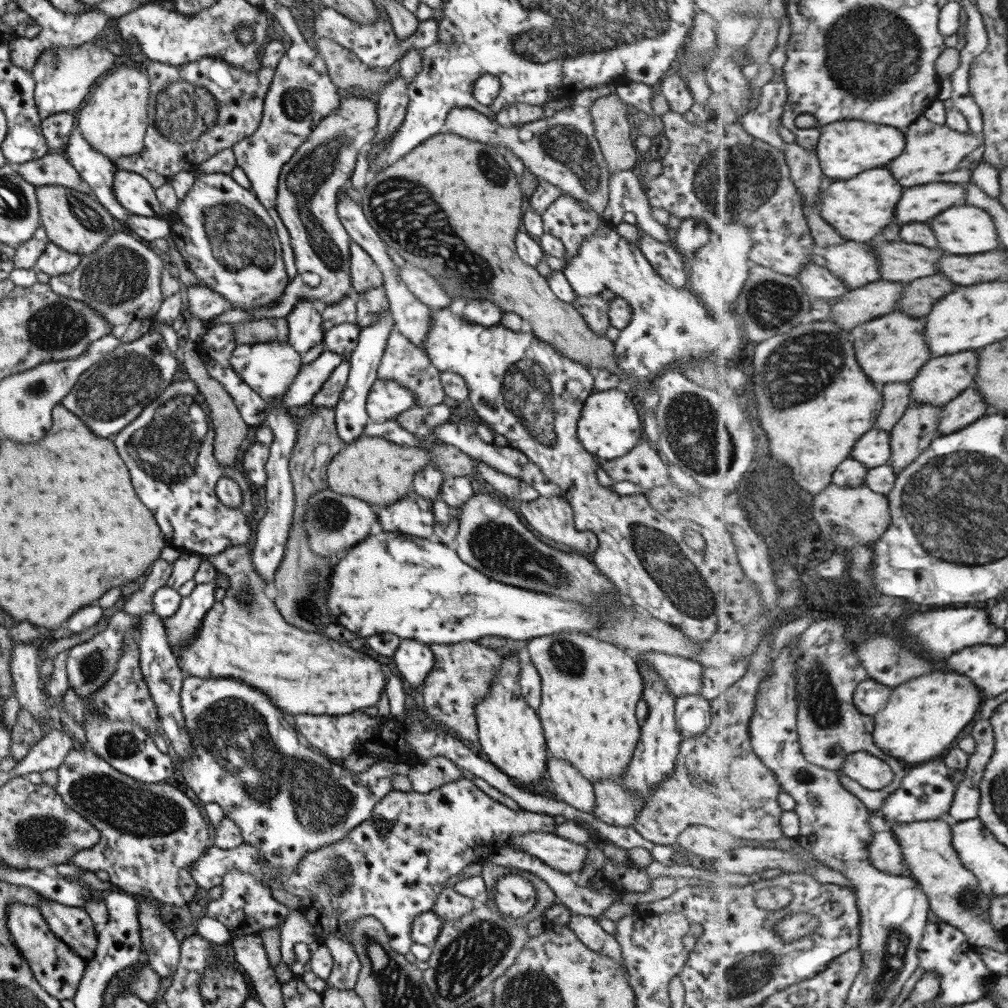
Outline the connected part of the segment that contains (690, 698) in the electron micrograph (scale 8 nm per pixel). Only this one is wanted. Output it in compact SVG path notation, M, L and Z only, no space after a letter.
M698 694L683 695L674 700L674 722L683 738L703 733L710 724L710 704Z

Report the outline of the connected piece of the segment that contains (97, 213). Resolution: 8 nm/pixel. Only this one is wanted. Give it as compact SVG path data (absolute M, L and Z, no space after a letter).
M36 186L34 195L40 226L43 227L48 242L69 254L80 257L92 254L105 243L105 239L119 230L117 220L89 194L63 186Z

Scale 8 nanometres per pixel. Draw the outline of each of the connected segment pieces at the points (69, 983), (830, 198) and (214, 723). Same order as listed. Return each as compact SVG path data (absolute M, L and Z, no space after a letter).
M13 902L5 908L5 921L10 936L23 958L29 963L29 969L42 990L57 1001L72 1000L78 982L85 970L84 960L49 930L43 915L36 907Z
M875 168L849 182L833 181L821 195L821 216L836 227L845 239L867 243L879 238L885 226L895 222L895 206L901 200L903 186L897 184L893 174L887 168Z
M185 676L182 680L180 693L179 693L179 708L184 720L184 726L190 737L192 754L187 761L180 761L180 771L185 779L185 785L195 793L195 796L203 802L215 803L221 807L222 813L225 817L229 818L241 832L242 842L251 844L250 846L256 847L260 856L269 864L269 866L276 870L281 870L281 874L289 874L293 867L295 867L301 858L310 851L318 850L323 846L337 842L341 838L345 838L345 834L349 830L359 826L366 818L369 818L371 809L385 797L392 790L390 776L392 774L401 774L406 777L412 766L410 764L395 763L389 761L378 761L371 765L363 772L354 773L342 767L338 762L331 762L328 758L312 750L307 744L302 742L298 733L285 722L283 719L283 711L277 706L273 705L269 695L261 693L259 689L253 689L252 686L247 685L239 679L233 678L201 678Z

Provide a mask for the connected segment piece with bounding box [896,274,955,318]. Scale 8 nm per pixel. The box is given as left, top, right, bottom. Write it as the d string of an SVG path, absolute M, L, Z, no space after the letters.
M943 274L921 278L921 280L905 286L903 295L905 298L901 298L901 304L896 308L905 314L913 314L915 318L927 316L931 312L933 304L939 298L947 296L953 288L955 288L955 284L949 278L945 278Z

